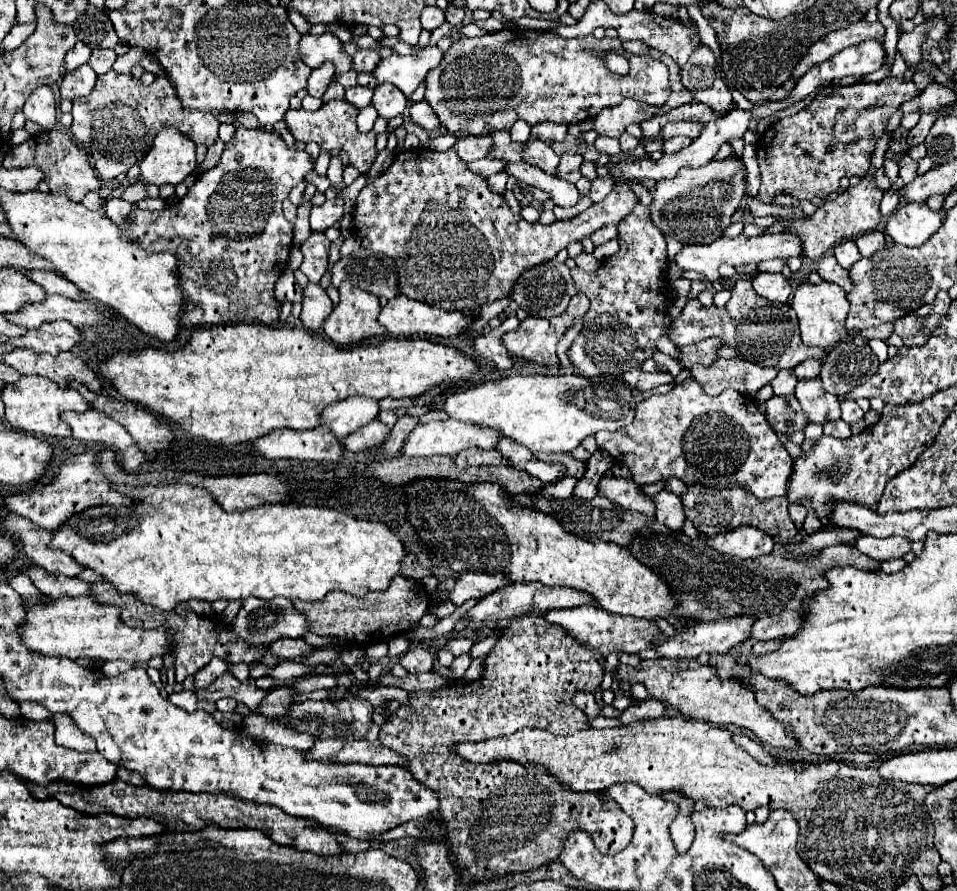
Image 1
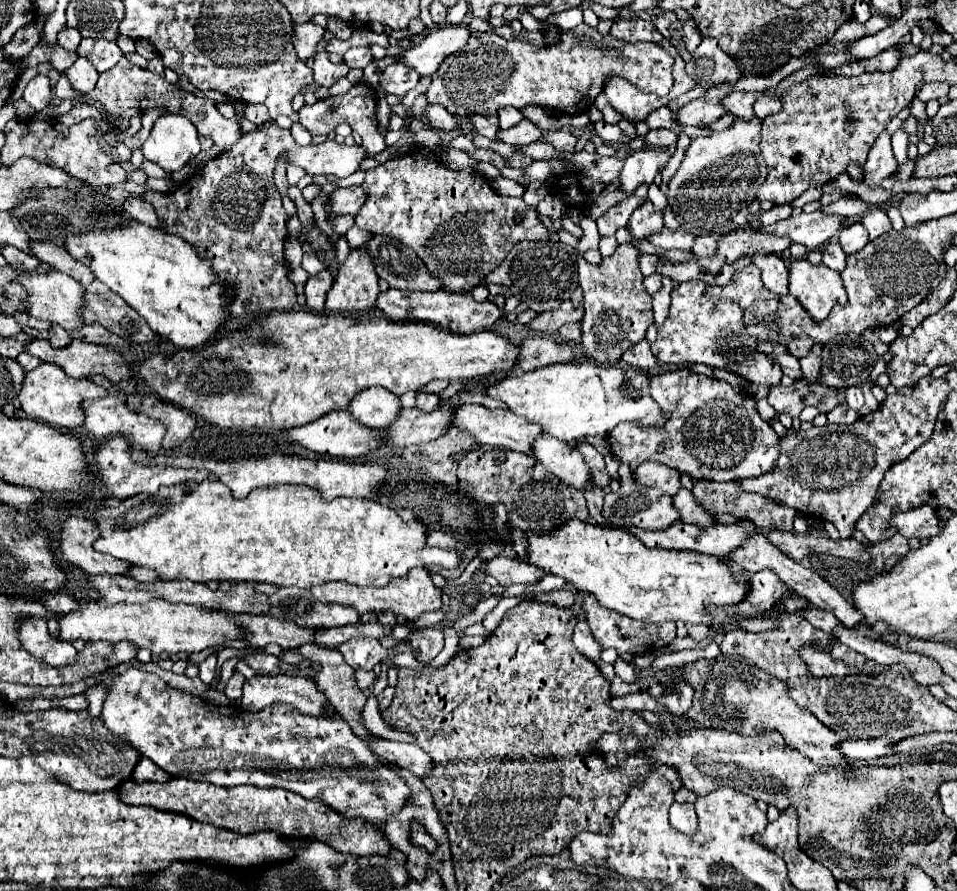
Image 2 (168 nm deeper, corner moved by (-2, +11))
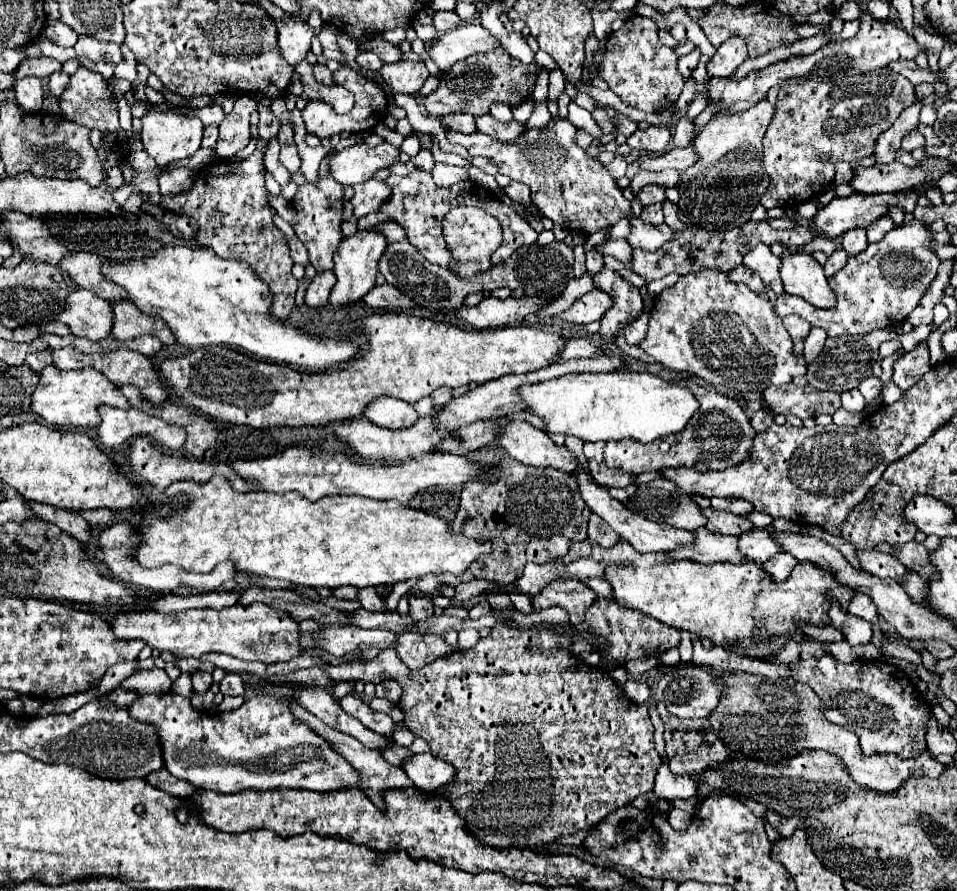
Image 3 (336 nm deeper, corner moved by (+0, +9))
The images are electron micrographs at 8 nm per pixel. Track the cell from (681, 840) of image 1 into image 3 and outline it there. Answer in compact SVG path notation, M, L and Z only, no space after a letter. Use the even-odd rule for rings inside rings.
M671 809L667 821L669 821L669 825L671 825L673 829L677 829L677 831L685 831L685 829L689 827L691 815L687 815L687 813L681 811L681 809Z

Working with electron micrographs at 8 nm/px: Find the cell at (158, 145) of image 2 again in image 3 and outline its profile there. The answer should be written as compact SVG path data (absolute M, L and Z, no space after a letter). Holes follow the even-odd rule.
M153 111L153 113L147 113L141 119L141 123L143 123L143 129L141 129L143 147L157 161L157 165L161 165L161 167L165 167L173 161L191 157L201 145L203 123L197 117L179 115L179 113L173 113L173 111Z

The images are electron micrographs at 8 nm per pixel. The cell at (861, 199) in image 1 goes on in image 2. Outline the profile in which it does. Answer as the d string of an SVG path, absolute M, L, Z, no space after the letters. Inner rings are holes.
M883 133L869 151L867 163L863 165L863 183L867 187L879 187L881 181L897 169L897 159L891 151L891 135Z

